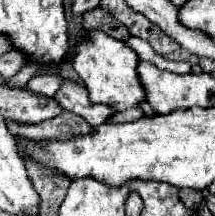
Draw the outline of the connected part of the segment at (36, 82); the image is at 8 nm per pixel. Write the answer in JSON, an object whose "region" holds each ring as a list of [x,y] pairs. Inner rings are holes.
{"region":[[[33,76],[27,86],[45,96],[53,96],[61,84],[61,76]]]}

